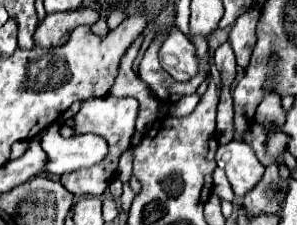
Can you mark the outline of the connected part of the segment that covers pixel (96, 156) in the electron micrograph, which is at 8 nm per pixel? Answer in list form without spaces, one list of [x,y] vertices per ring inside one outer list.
[[[57,125],[49,127],[49,131],[41,137],[41,145],[51,157],[51,163],[47,161],[47,173],[53,175],[93,167],[101,163],[109,153],[109,143],[105,141],[105,137],[95,133],[63,137],[57,131]]]

